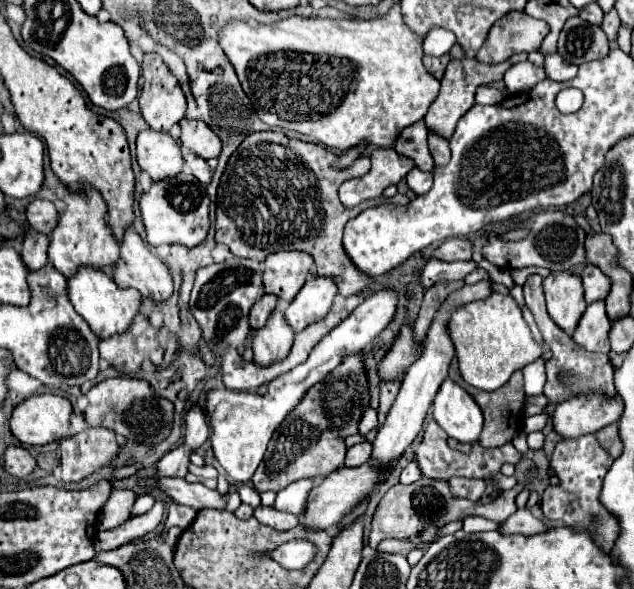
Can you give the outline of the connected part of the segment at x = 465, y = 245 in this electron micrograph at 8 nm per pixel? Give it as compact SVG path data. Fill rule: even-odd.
M450 238L446 242L442 242L436 250L434 250L434 258L446 260L446 262L454 262L454 260L472 260L472 244L476 244L476 240L466 240L466 238Z

